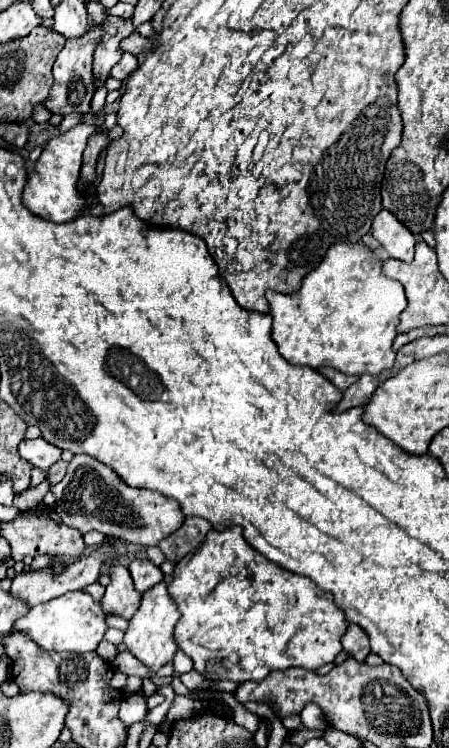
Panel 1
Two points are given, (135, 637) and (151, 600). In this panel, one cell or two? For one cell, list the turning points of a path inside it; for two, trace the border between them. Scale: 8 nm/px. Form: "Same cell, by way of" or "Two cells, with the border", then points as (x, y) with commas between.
Same cell, by way of (147, 619)

